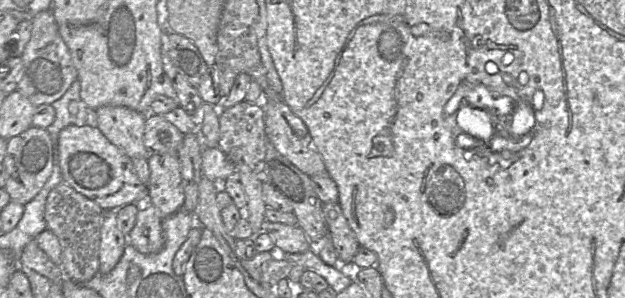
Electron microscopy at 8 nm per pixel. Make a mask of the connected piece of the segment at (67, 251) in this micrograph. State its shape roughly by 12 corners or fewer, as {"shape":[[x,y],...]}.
{"shape":[[65,182],[44,218],[66,278],[99,273],[104,210]]}

